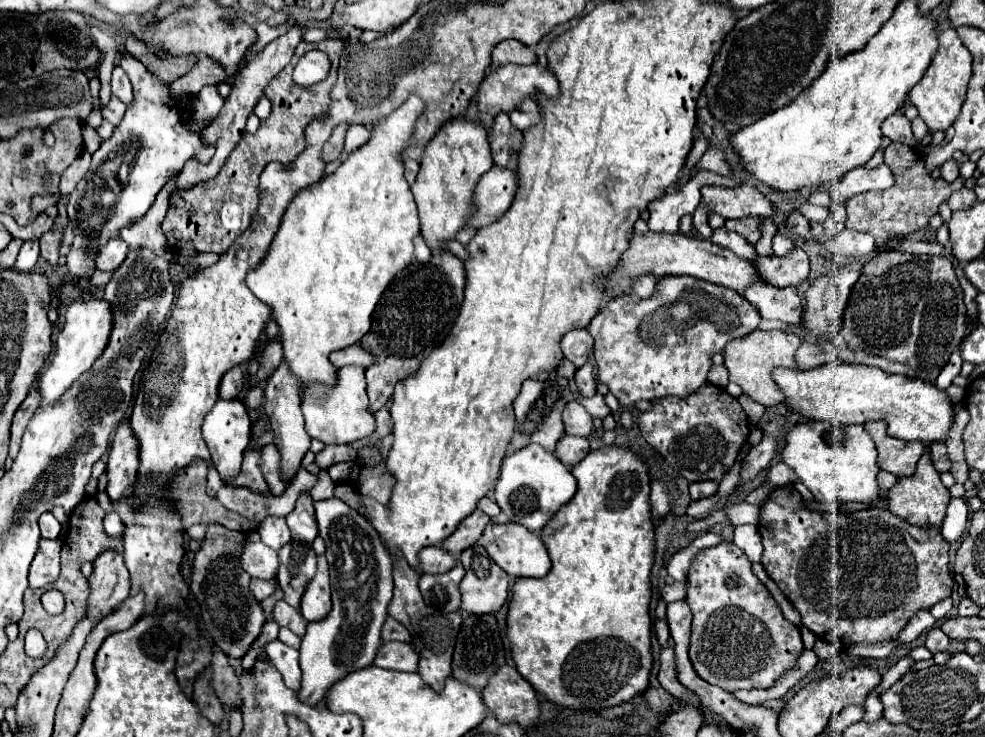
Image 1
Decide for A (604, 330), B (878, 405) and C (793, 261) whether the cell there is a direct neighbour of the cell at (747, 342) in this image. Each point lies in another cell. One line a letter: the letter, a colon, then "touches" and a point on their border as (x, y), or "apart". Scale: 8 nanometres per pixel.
A: touches (738, 337)
B: touches (775, 381)
C: apart

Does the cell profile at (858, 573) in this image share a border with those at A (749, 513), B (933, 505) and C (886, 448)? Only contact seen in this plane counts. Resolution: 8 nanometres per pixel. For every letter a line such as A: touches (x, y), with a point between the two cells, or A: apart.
A: touches (759, 515)
B: touches (910, 522)
C: apart

